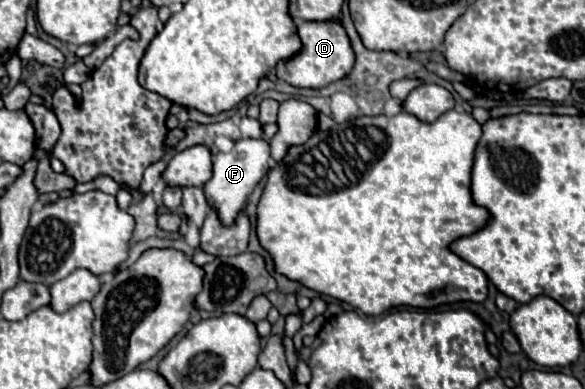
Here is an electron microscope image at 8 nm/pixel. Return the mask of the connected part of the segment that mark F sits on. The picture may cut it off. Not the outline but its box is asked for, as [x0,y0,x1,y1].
[204,138,270,224]

